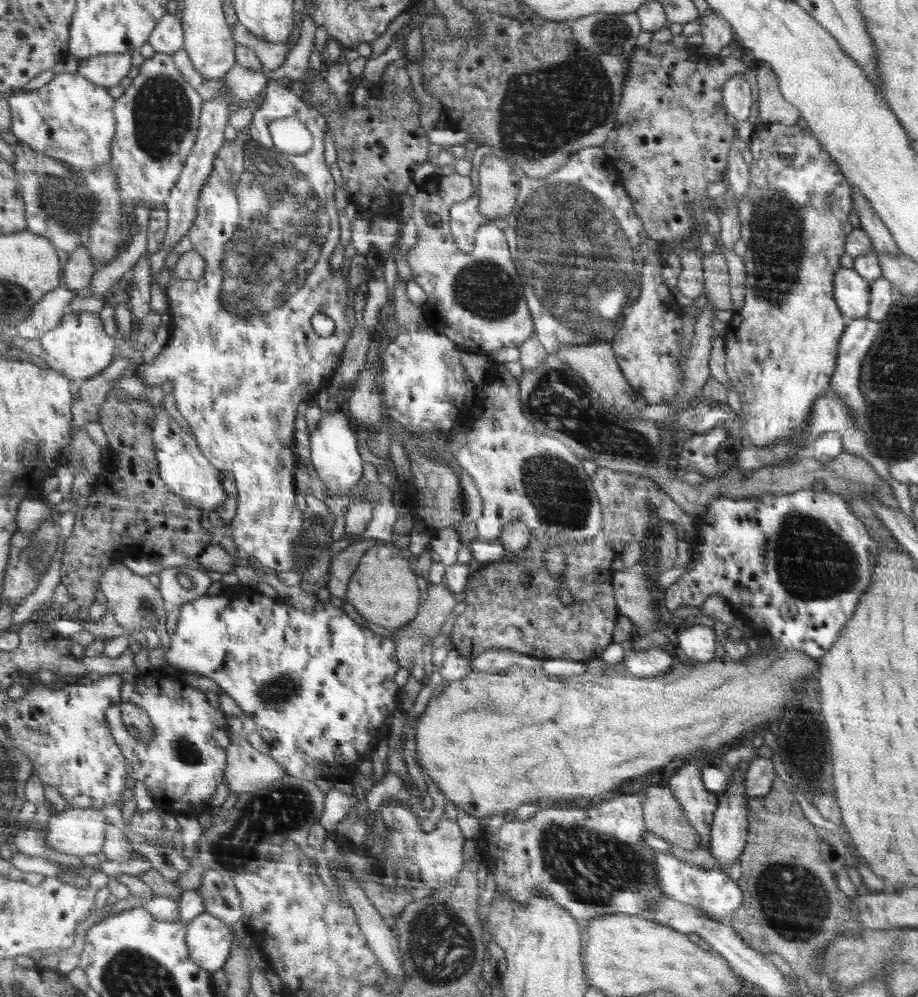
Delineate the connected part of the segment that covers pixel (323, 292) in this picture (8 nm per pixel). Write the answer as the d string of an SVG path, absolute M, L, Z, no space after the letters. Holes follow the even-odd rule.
M271 80L265 94L267 100L253 118L253 124L241 130L235 142L227 142L219 150L215 172L207 178L205 190L201 192L199 218L167 260L171 278L165 292L169 296L171 342L153 366L147 368L145 380L147 386L173 382L177 410L189 424L201 452L213 466L237 482L239 512L231 524L231 532L239 552L265 570L295 572L299 566L297 554L303 548L307 530L311 526L325 528L329 524L325 516L313 516L297 508L297 408L301 402L307 402L307 398L319 394L321 388L327 388L335 372L337 356L343 356L353 330L347 324L347 282L341 278L341 270L337 274L331 272L329 262L341 236L339 212L335 208L337 184L325 162L325 134L329 122L317 108L309 106L303 96L293 94L291 88L283 86L279 80ZM283 118L299 118L307 124L315 138L313 150L293 156L277 148L271 124ZM185 252L199 252L205 258L207 272L203 278L175 278L175 266ZM315 314L325 314L335 322L335 332L331 336L323 338L313 330L311 318Z

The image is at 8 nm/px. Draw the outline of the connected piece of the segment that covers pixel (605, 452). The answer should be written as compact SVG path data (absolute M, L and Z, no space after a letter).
M551 354L539 368L525 368L521 376L521 400L523 400L523 414L533 422L537 432L551 434L555 440L559 440L569 452L573 452L581 460L593 460L597 468L607 468L613 472L623 474L635 474L639 478L655 482L677 508L691 516L693 520L699 520L707 506L715 498L731 498L731 500L743 500L753 498L761 494L805 494L811 490L813 482L821 480L825 484L825 490L831 494L839 494L841 498L851 498L853 502L879 502L887 506L889 510L899 510L899 504L895 502L893 488L889 488L887 482L883 482L873 468L857 454L839 454L833 462L827 466L821 466L817 460L801 458L793 464L783 466L767 466L759 468L745 478L739 472L727 472L723 478L717 480L705 480L699 486L687 484L683 478L675 476L671 454L661 450L661 426L657 426L651 420L635 422L629 414L629 422L611 420L615 418L615 412L609 410L603 402L599 402L597 394L591 392L591 388L585 386L585 382L569 368L557 354Z

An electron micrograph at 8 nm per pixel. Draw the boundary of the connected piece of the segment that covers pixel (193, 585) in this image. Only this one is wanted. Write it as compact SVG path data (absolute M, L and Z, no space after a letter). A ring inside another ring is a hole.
M179 566L179 568L167 568L159 574L161 578L161 594L165 598L165 604L169 608L181 608L183 604L189 604L201 596L207 594L207 590L213 586L213 578L207 576L207 572L195 570L195 568L187 568L187 566ZM179 574L187 574L189 576L189 586L183 586L181 582L177 582Z

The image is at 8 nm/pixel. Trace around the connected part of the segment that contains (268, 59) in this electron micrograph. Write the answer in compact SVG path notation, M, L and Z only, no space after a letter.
M239 20L233 26L233 38L237 40L239 46L253 48L257 52L257 56L261 58L267 72L273 72L273 70L281 68L285 64L285 60L289 58L289 52L291 52L291 50L287 50L287 44L273 44L273 42L257 38Z

